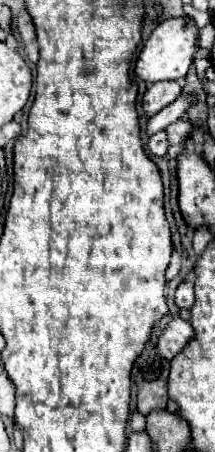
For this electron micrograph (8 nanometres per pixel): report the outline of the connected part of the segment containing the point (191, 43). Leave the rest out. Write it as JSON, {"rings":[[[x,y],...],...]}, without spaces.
{"rings":[[[180,16],[180,18],[168,18],[162,24],[154,28],[150,38],[146,40],[142,52],[136,60],[136,76],[144,82],[158,82],[158,80],[178,80],[184,78],[190,70],[198,46],[198,24],[192,16]]]}

